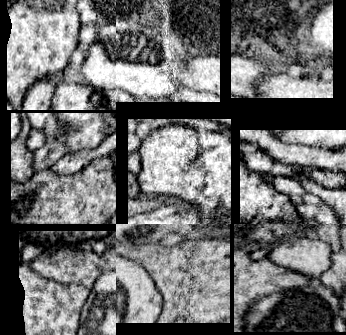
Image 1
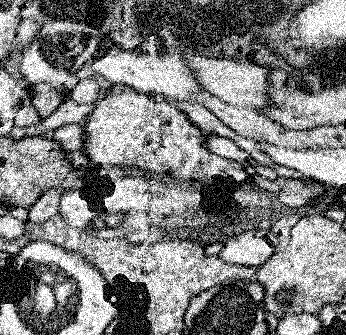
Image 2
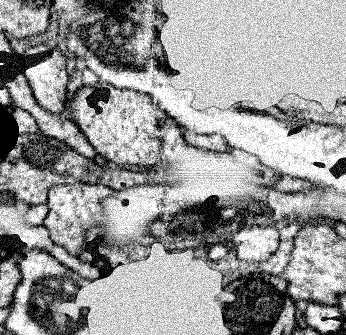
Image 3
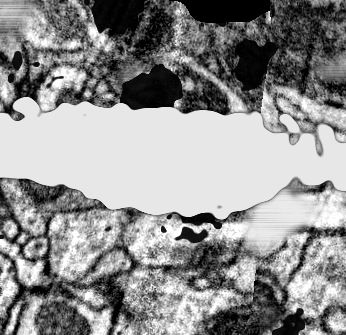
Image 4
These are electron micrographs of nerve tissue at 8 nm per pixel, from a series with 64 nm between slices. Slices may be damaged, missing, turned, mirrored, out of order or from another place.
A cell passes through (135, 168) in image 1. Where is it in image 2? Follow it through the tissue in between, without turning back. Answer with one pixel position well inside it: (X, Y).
(70, 134)

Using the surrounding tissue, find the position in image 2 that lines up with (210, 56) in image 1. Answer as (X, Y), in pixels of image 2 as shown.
(191, 54)

